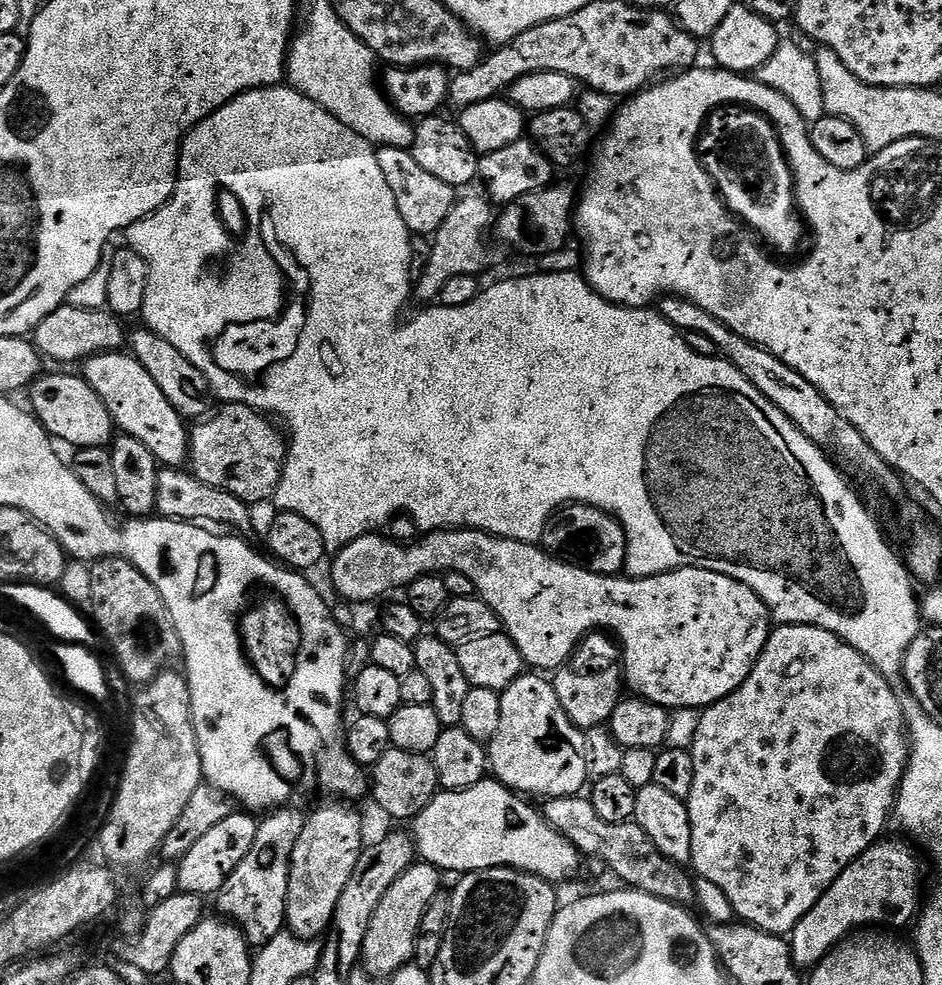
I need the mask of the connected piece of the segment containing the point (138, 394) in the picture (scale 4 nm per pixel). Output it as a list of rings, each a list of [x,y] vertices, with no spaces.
[[[124,350],[92,356],[83,361],[82,375],[98,398],[102,398],[106,410],[110,410],[113,425],[123,435],[138,438],[138,442],[154,454],[157,464],[164,468],[183,469],[189,463],[189,425],[180,412],[170,406],[170,398],[158,390],[158,382],[150,378],[150,370],[146,370],[135,356]]]

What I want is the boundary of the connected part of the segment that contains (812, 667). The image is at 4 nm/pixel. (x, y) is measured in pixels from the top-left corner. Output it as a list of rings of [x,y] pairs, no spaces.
[[[781,623],[769,631],[766,646],[762,650],[759,660],[756,661],[756,665],[750,670],[746,682],[742,682],[742,686],[738,690],[734,690],[726,698],[722,698],[718,703],[711,704],[710,707],[700,712],[698,730],[694,735],[693,744],[690,749],[692,757],[694,758],[694,786],[690,786],[690,794],[686,801],[689,810],[691,841],[693,843],[692,861],[690,864],[694,872],[694,867],[696,867],[695,875],[697,877],[709,879],[710,882],[714,882],[715,886],[718,886],[726,894],[726,897],[730,900],[730,904],[733,906],[735,915],[743,923],[750,924],[754,928],[760,928],[764,932],[769,932],[775,936],[787,937],[794,930],[794,926],[798,926],[800,919],[816,905],[818,898],[822,898],[822,894],[826,894],[826,890],[830,890],[830,886],[842,874],[842,870],[846,870],[846,866],[853,864],[871,844],[877,843],[885,835],[884,827],[887,826],[888,820],[890,824],[890,817],[893,815],[896,807],[896,794],[900,790],[900,783],[904,777],[904,771],[908,768],[908,753],[910,751],[908,734],[904,722],[904,711],[900,705],[900,696],[888,684],[891,684],[889,677],[883,676],[865,656],[858,654],[858,650],[854,650],[854,646],[850,646],[842,638],[830,634],[830,630],[822,630],[818,626],[810,626],[809,624]]]

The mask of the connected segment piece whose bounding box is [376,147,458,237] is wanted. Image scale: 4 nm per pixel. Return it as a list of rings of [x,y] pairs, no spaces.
[[[377,147],[378,167],[390,185],[394,194],[394,202],[398,202],[398,214],[402,214],[402,222],[406,222],[409,232],[417,236],[431,237],[446,222],[446,214],[455,206],[458,199],[457,189],[446,182],[434,178],[434,174],[426,174],[418,162],[414,162],[411,151],[406,148]]]

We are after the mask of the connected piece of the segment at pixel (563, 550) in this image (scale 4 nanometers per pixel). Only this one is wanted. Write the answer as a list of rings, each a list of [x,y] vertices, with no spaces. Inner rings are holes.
[[[570,504],[560,509],[544,529],[542,547],[555,560],[585,568],[599,576],[620,576],[624,572],[628,539],[619,520],[593,504]]]

